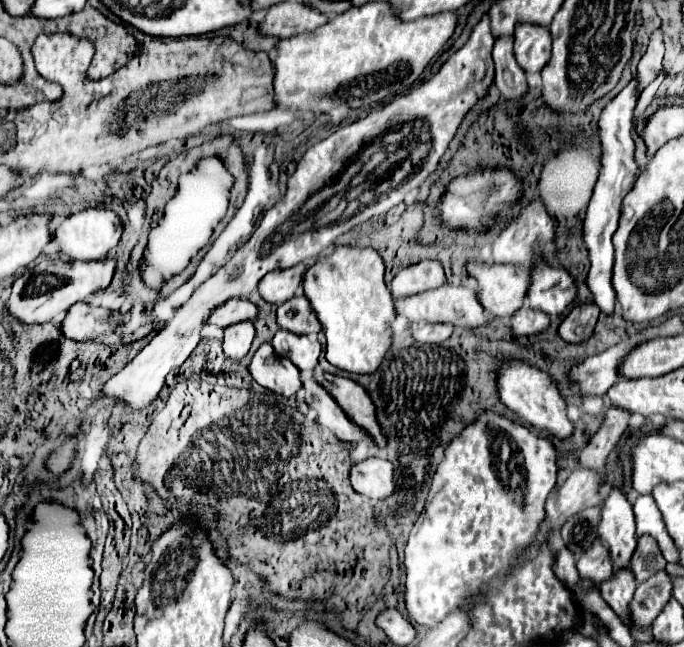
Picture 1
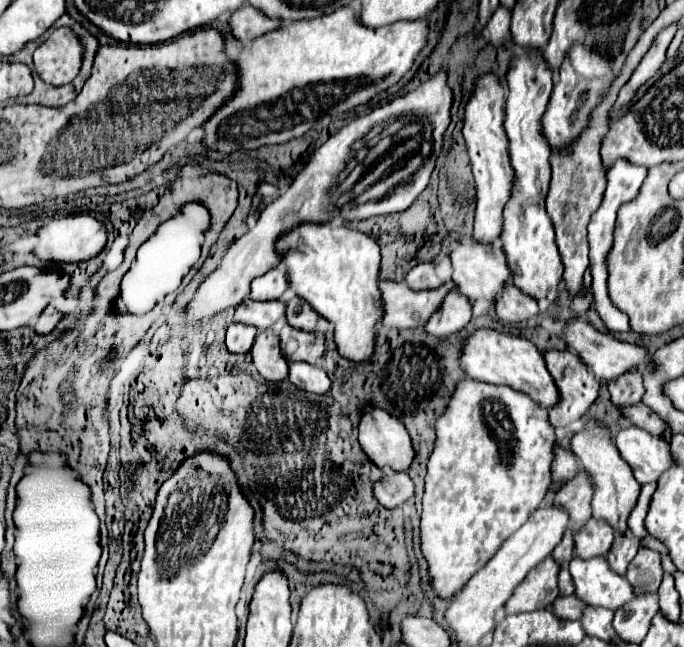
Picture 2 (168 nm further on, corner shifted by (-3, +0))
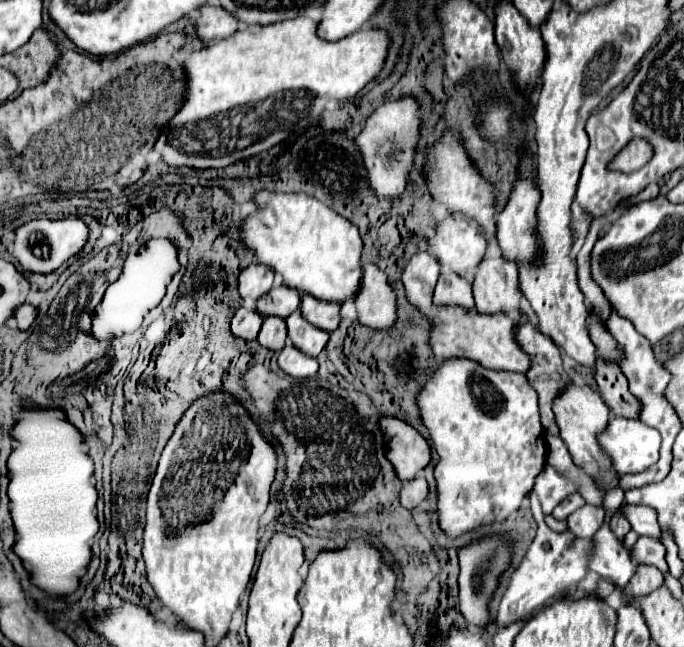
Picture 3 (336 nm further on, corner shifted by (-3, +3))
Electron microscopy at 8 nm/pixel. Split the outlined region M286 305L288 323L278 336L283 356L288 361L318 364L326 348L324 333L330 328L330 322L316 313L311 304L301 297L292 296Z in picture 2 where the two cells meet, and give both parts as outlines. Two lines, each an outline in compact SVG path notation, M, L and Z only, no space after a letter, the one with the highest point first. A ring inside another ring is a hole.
M292 296L286 305L287 324L295 327L295 329L302 329L302 331L312 333L321 332L324 334L331 326L327 319L324 319L319 313L316 313L311 304L307 303L301 297Z
M289 324L284 326L278 336L283 356L288 361L306 361L310 365L318 364L326 348L324 334L302 331Z

